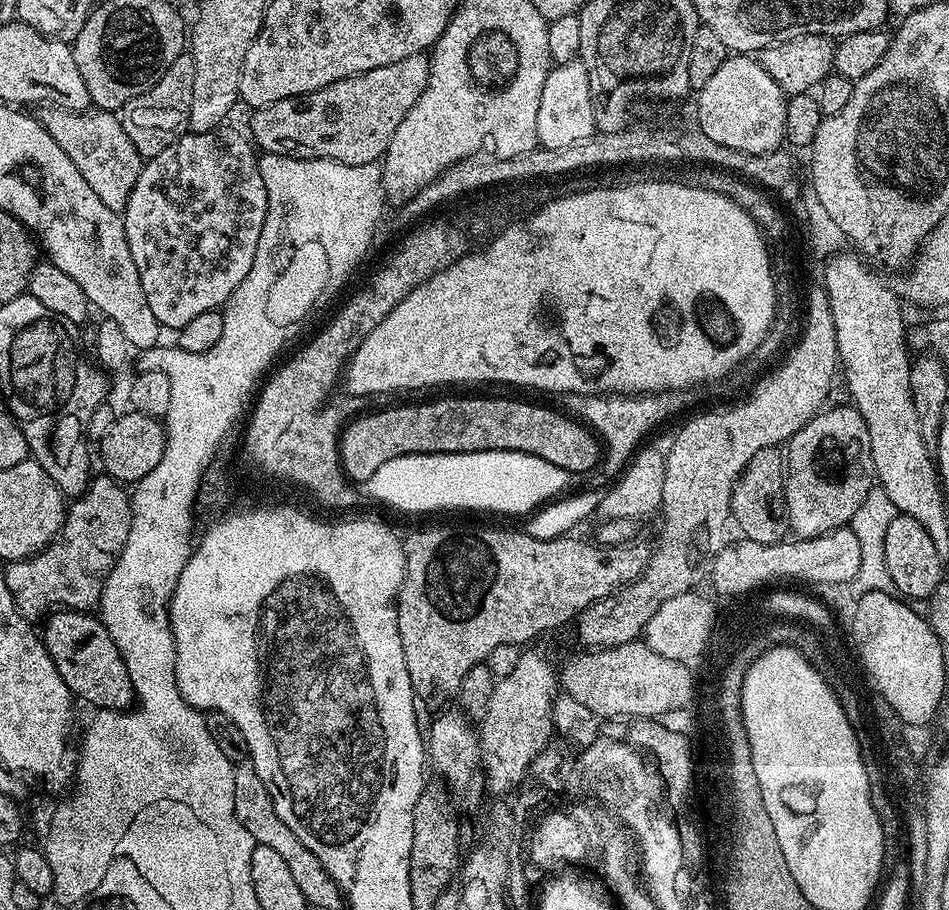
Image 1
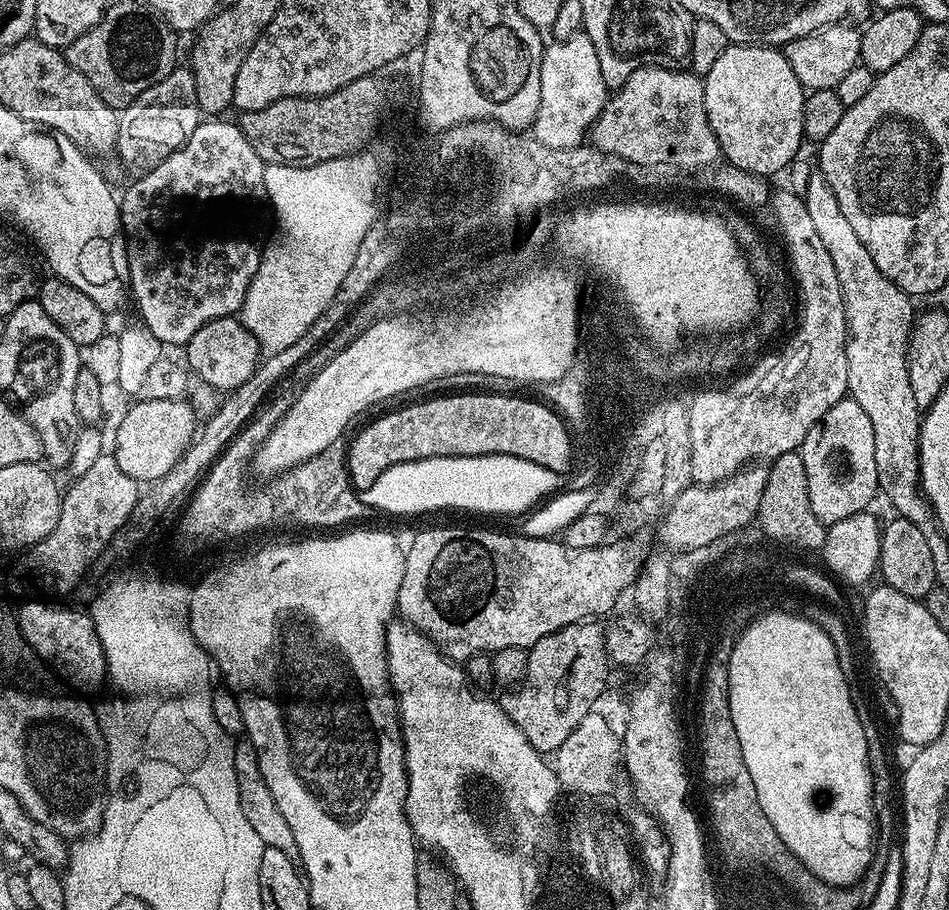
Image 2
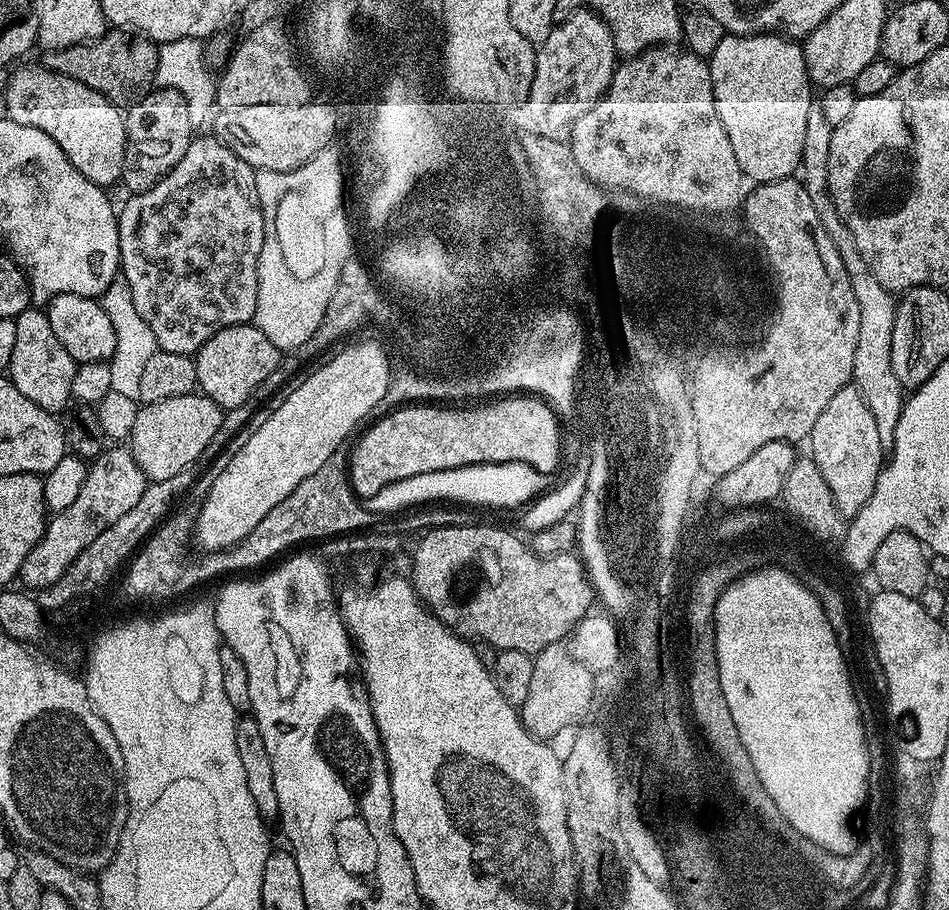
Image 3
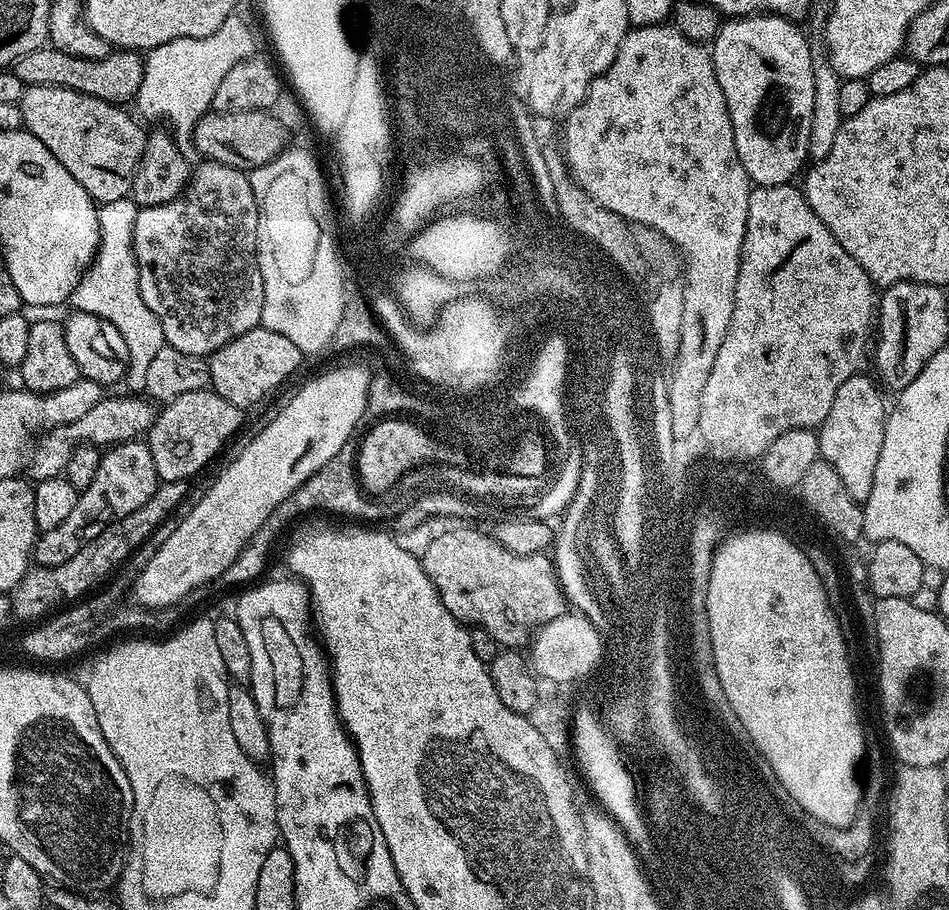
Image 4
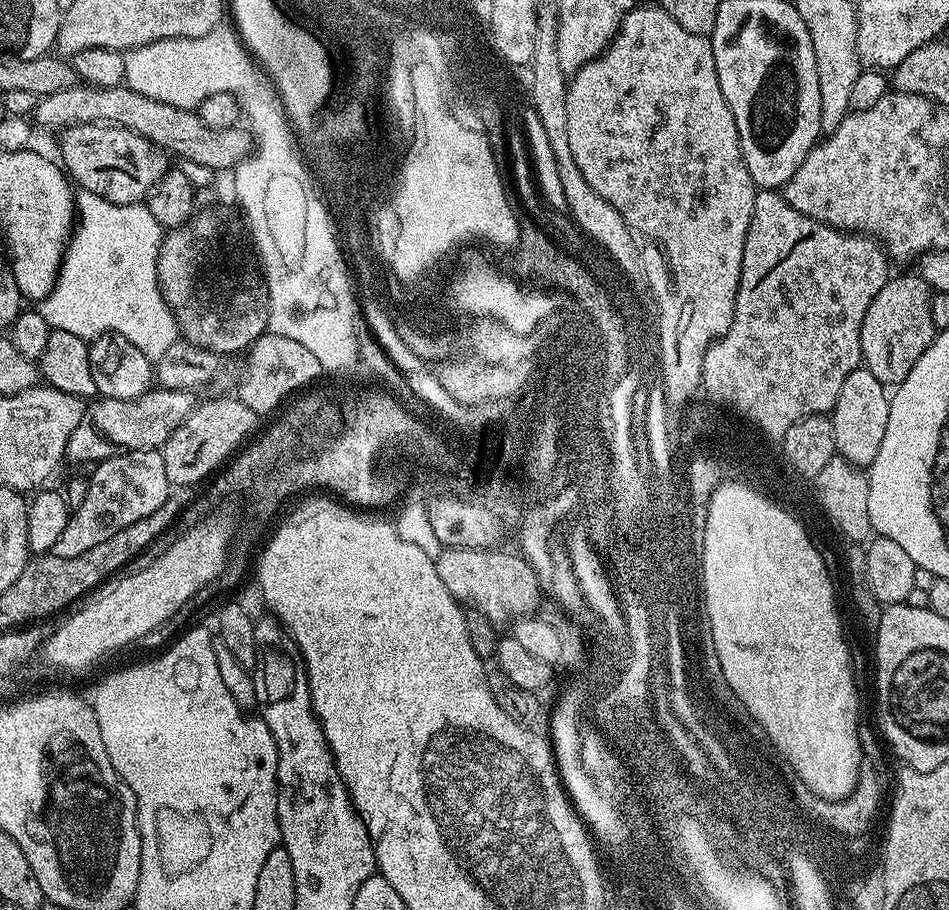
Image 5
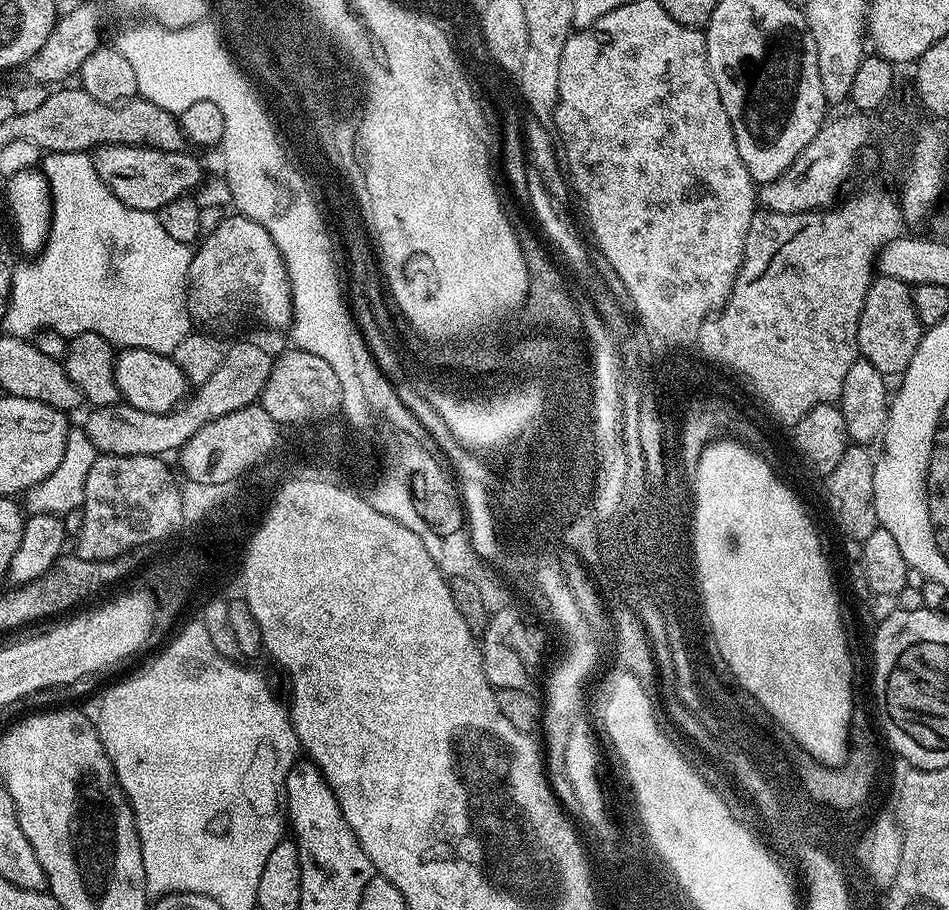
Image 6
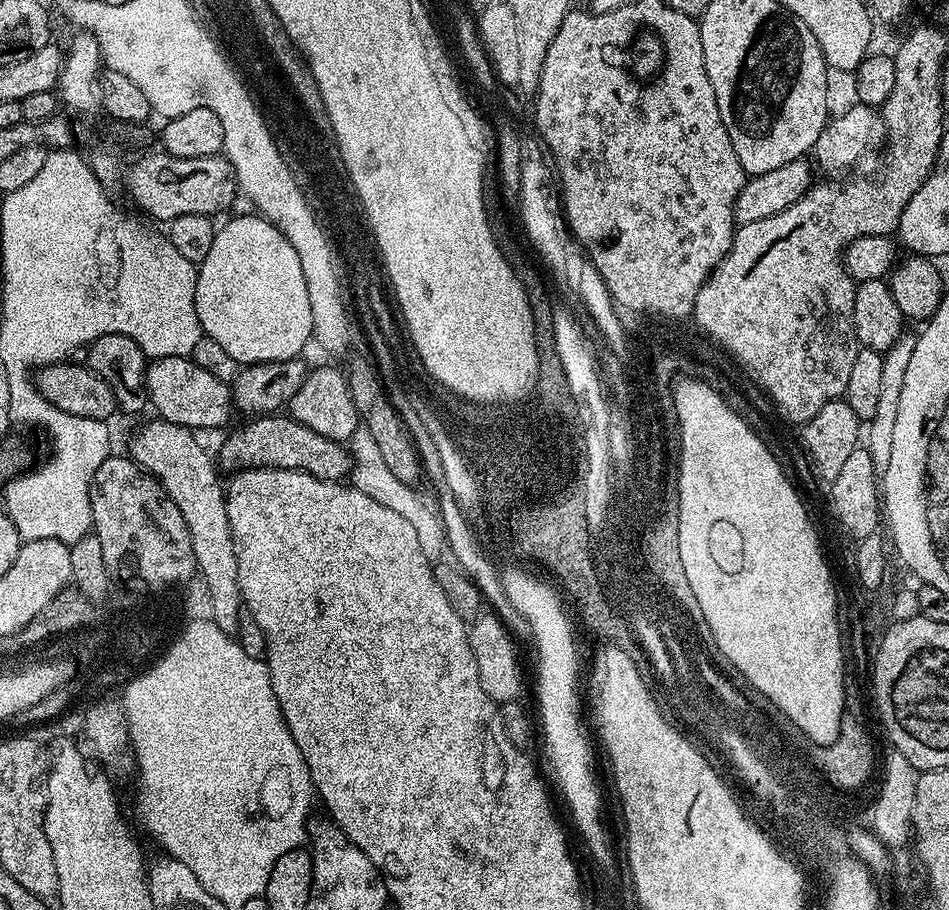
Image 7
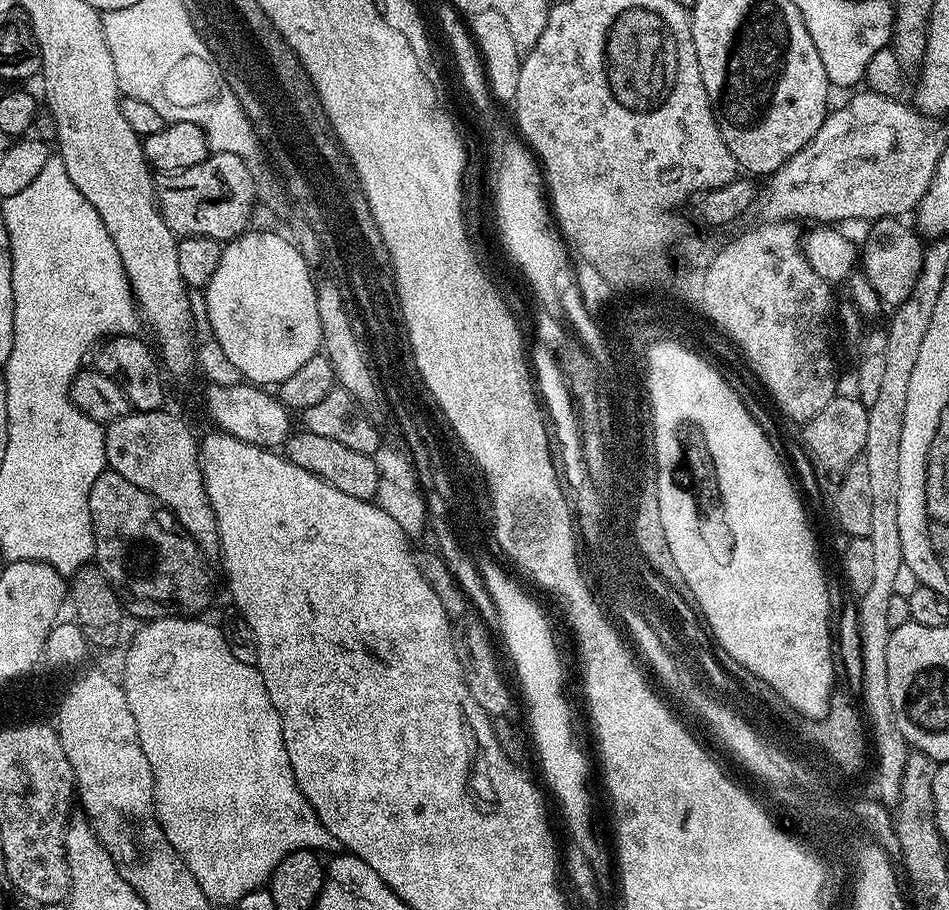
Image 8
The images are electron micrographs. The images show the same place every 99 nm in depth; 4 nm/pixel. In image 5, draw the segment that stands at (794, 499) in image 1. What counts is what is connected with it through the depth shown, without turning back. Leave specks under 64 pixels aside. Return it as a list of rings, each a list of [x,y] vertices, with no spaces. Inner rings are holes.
[[[865,366],[856,368],[842,382],[842,390],[838,390],[838,402],[831,410],[834,426],[834,442],[839,456],[857,468],[867,469],[878,458],[878,449],[882,446],[882,434],[886,434],[886,418],[888,417],[889,389]]]

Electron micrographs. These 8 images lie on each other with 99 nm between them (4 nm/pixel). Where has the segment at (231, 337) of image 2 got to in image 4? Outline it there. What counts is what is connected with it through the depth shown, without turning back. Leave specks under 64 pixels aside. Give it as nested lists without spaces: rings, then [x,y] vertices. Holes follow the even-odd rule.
[[[263,326],[246,330],[238,338],[226,342],[208,360],[208,378],[211,391],[217,392],[234,407],[247,410],[264,400],[275,388],[280,388],[300,368],[302,353],[290,338],[274,334],[274,330]]]

